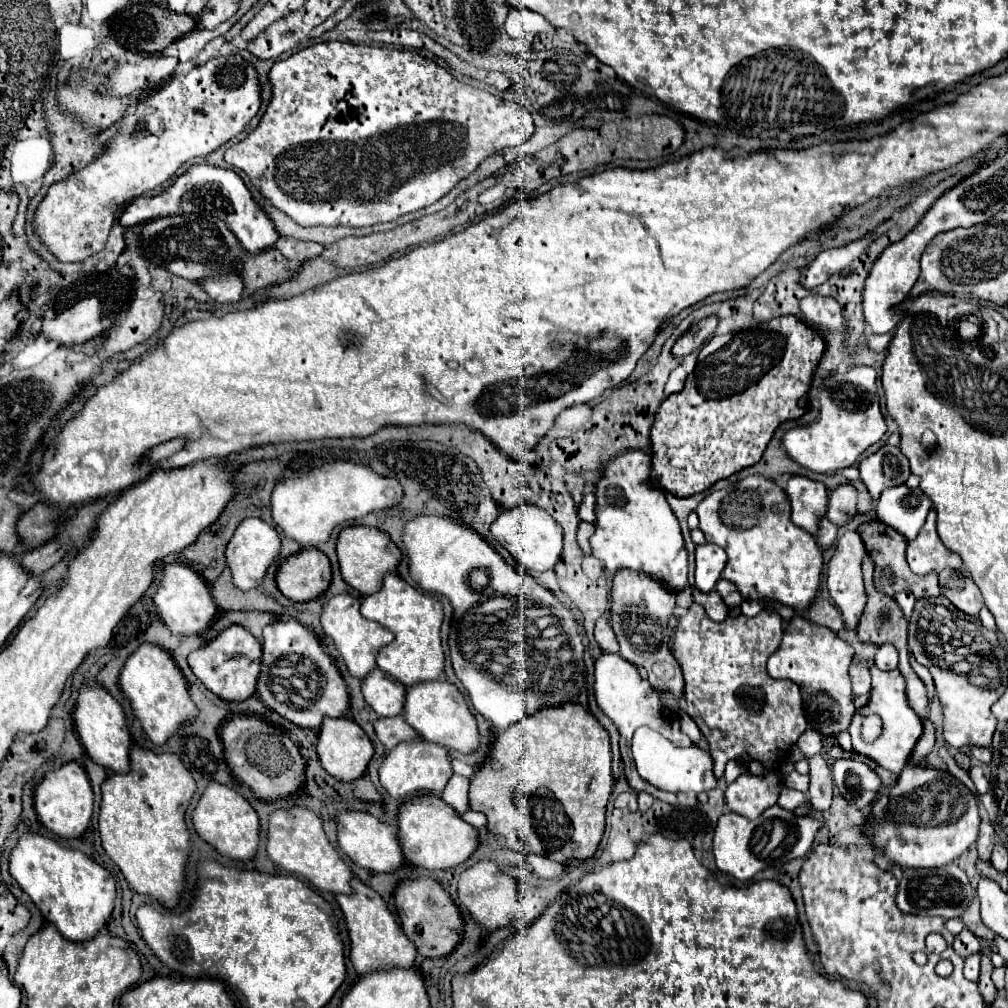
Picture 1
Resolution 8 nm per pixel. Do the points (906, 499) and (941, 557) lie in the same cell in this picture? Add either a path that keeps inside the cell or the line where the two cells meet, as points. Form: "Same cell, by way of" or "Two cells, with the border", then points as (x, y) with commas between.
Two cells, with the border (908, 541), (914, 540), (918, 536), (918, 533), (920, 533), (921, 528), (925, 525), (926, 517), (928, 516), (929, 510), (932, 509)

